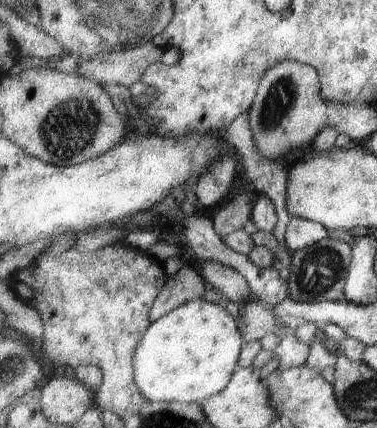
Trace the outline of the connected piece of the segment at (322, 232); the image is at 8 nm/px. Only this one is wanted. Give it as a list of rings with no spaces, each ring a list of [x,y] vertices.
[[[292,216],[287,227],[288,249],[295,253],[328,238],[328,228],[321,223]]]

